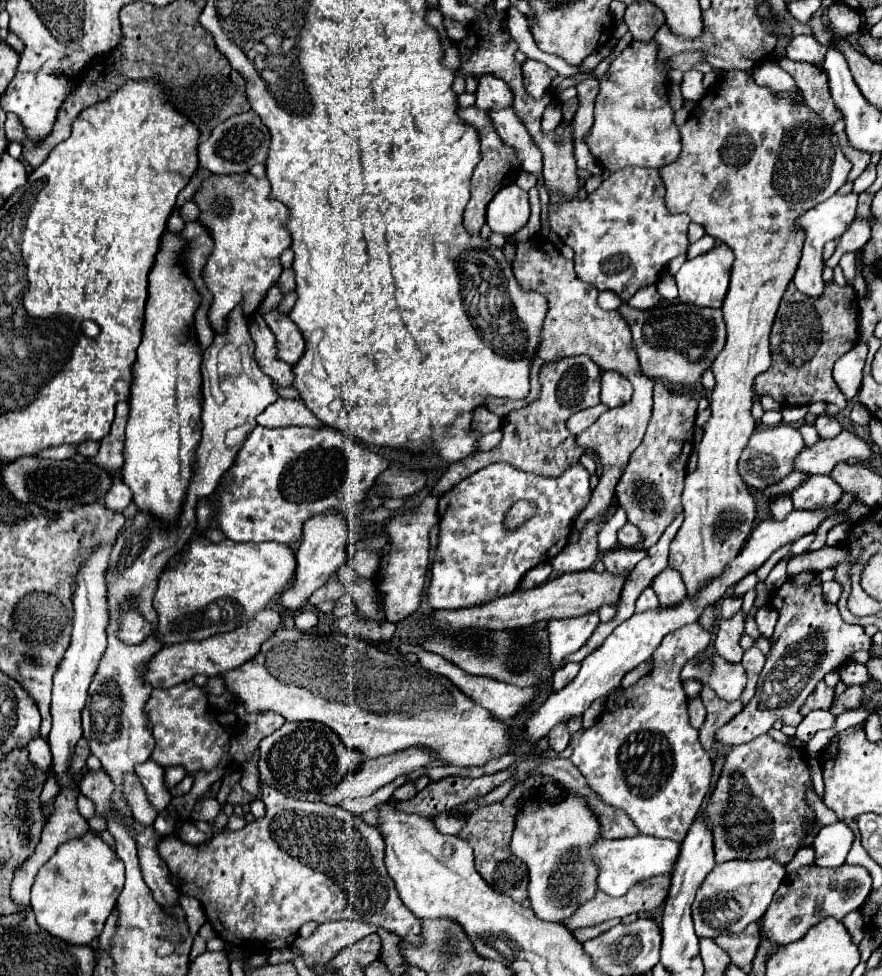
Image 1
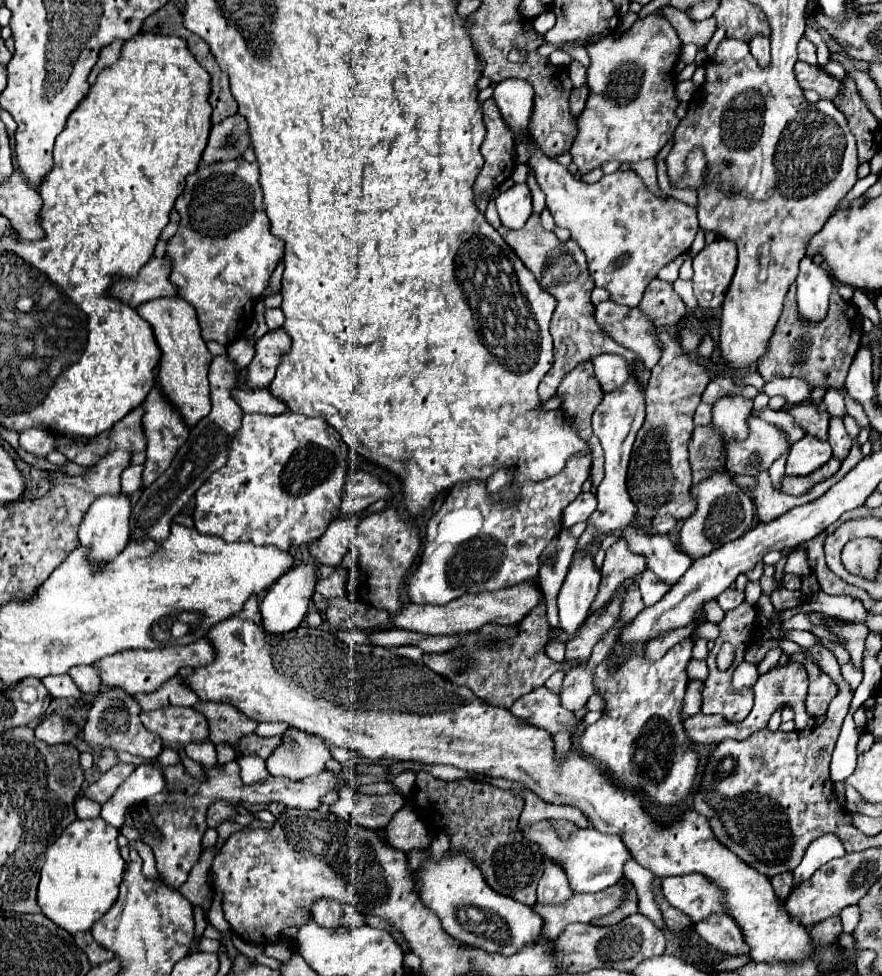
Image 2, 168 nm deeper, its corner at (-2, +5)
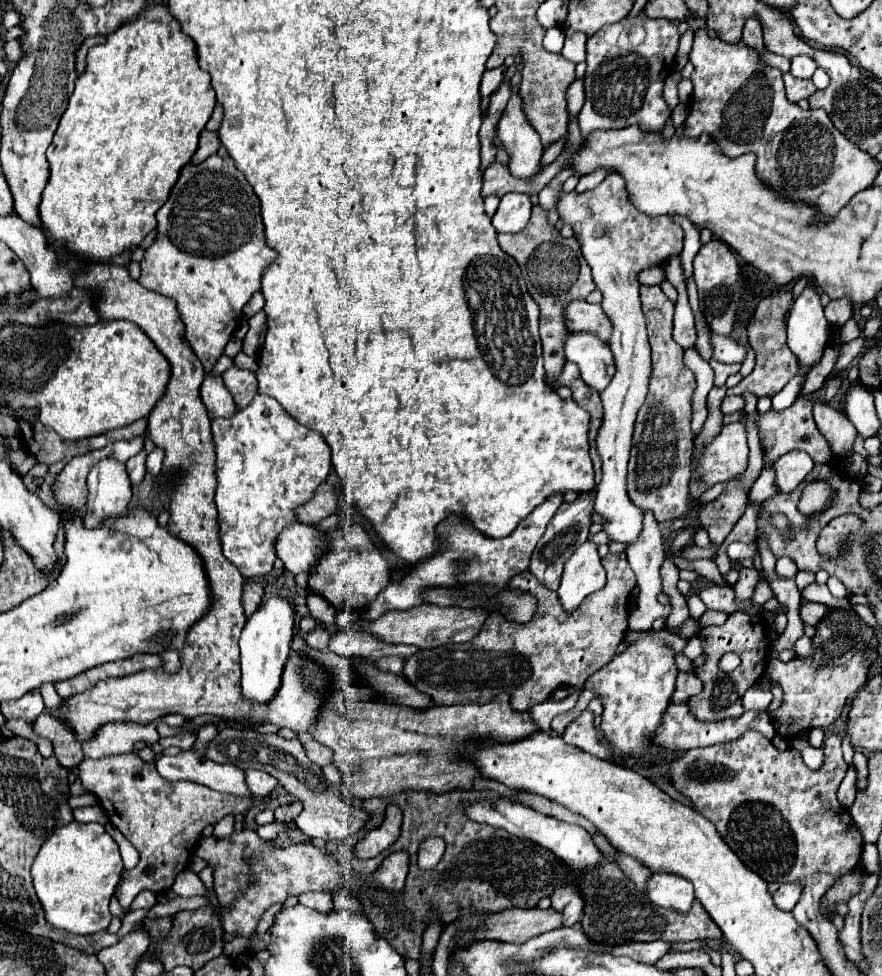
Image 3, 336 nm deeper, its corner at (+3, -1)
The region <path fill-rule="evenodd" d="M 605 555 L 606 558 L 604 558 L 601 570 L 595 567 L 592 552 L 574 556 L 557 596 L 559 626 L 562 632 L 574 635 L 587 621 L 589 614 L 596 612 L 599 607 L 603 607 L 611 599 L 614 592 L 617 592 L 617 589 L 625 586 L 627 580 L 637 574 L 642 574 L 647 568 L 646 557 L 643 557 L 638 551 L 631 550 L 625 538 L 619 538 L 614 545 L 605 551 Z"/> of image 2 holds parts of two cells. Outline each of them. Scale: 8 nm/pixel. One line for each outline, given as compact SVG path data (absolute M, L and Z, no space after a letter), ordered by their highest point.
M619 538L605 551L605 555L599 590L591 605L591 613L603 607L617 589L625 586L627 580L642 574L647 568L646 557L631 550L625 538Z
M592 552L574 556L558 592L559 626L568 635L574 635L587 621L598 594L601 570L595 567L593 557Z

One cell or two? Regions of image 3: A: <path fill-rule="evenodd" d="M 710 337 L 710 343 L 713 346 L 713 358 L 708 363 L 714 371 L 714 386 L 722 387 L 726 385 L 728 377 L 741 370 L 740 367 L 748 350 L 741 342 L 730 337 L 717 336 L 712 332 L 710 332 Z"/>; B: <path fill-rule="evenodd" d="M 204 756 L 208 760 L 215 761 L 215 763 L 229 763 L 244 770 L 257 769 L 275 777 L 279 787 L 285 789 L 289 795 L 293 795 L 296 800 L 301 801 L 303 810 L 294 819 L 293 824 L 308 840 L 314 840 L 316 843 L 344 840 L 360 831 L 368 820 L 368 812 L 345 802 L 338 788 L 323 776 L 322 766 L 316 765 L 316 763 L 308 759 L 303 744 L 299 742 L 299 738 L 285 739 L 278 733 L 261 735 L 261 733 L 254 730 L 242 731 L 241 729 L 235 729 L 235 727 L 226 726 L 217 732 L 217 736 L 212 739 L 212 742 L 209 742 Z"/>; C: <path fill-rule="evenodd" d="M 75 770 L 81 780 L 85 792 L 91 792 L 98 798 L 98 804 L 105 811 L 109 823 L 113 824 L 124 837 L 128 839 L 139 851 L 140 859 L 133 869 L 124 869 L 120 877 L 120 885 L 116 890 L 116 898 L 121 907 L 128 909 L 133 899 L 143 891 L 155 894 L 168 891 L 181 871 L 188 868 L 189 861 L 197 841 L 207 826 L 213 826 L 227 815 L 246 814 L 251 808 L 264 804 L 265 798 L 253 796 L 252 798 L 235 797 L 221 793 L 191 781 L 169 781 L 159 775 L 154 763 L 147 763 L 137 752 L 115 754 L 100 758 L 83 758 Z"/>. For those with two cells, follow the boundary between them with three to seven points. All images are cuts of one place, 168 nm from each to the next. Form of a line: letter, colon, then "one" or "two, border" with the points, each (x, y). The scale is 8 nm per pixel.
A: two, border (712, 358), (721, 362), (739, 362), (741, 364)
B: one
C: one

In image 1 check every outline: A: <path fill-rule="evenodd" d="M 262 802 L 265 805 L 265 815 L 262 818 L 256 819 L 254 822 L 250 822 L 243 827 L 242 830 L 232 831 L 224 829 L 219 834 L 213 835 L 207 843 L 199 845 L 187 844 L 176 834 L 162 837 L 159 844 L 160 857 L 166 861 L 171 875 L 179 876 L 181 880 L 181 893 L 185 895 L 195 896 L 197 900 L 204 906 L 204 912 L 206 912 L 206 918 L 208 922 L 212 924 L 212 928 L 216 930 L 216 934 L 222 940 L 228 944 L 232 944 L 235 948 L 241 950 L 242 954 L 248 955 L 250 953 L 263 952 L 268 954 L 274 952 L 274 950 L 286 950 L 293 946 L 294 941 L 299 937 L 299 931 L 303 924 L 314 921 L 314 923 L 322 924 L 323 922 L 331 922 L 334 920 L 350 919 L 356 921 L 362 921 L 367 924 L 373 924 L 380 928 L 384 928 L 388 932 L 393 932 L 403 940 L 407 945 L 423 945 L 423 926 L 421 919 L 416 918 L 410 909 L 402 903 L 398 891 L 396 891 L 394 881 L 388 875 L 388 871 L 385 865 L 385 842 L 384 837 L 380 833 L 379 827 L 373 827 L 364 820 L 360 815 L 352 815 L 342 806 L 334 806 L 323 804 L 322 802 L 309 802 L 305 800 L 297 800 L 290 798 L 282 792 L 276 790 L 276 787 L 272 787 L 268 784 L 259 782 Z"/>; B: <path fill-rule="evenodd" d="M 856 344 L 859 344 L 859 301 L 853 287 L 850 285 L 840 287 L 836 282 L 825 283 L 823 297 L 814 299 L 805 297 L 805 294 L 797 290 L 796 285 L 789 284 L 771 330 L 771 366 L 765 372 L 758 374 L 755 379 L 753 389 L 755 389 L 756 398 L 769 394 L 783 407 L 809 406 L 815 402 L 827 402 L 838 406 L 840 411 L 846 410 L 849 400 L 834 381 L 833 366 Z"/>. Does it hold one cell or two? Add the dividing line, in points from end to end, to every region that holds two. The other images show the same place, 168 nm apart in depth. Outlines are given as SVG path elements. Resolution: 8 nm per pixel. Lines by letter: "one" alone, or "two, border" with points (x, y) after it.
A: one
B: one

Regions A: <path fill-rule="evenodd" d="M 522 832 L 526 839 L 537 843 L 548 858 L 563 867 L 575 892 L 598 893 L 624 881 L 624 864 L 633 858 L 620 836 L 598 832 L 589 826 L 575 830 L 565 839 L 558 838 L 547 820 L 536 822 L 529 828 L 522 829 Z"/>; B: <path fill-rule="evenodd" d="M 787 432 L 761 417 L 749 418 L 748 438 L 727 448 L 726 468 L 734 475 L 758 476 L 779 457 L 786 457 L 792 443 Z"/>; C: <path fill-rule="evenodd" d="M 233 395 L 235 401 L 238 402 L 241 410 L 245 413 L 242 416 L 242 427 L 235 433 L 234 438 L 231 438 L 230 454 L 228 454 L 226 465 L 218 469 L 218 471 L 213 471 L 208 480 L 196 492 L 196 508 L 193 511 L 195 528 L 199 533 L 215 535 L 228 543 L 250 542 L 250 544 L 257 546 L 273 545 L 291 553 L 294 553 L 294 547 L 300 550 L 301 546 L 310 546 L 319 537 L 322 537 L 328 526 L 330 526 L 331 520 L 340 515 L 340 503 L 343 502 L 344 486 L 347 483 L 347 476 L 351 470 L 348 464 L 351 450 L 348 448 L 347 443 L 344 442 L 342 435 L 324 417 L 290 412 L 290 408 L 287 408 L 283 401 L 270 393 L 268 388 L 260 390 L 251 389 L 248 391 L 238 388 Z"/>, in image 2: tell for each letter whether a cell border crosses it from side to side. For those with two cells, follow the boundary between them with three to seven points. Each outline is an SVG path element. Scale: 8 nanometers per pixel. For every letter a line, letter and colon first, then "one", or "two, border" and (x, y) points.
A: one
B: one
C: two, border (289, 412), (285, 411), (280, 414), (245, 414)

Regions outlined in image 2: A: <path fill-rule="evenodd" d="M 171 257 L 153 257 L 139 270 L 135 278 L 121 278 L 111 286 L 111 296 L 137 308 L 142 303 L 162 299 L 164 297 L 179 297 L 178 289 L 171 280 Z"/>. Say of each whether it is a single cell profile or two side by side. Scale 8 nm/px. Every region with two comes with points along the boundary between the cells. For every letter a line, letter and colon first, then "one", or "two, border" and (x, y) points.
A: one

